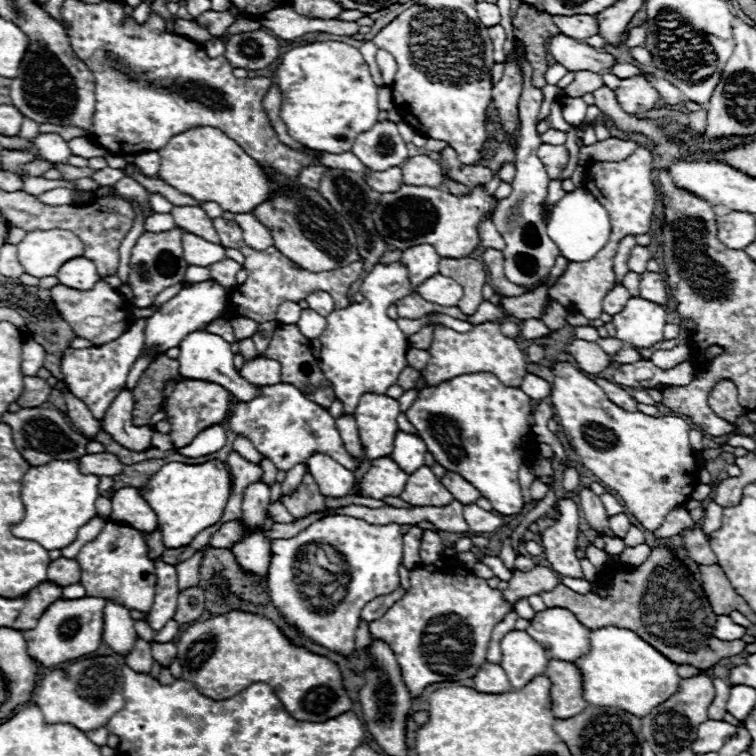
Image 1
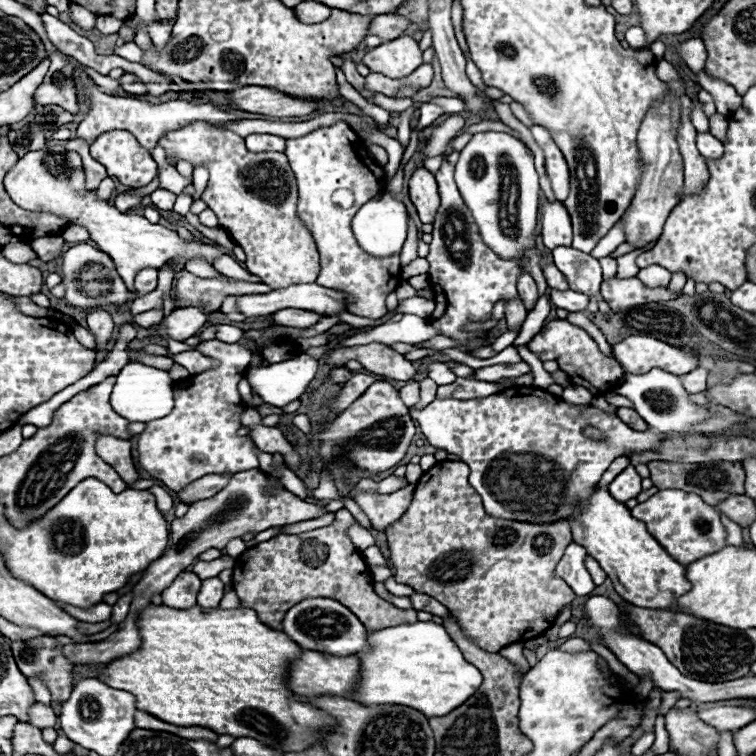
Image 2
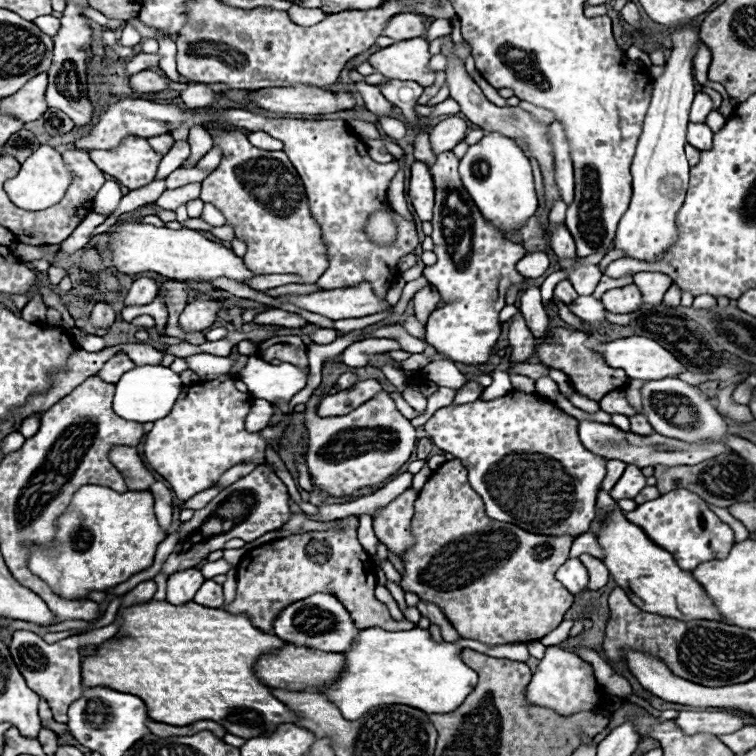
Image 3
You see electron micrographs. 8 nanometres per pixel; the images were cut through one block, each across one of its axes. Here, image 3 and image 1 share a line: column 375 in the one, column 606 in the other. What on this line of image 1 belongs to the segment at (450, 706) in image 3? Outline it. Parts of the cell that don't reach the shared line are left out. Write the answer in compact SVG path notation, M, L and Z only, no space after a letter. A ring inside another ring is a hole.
M606 626L606 628L598 628L594 632L590 632L590 642L592 648L588 652L588 656L582 656L578 662L578 668L582 670L584 676L584 700L588 700L594 706L610 706L610 708L622 708L638 718L648 716L648 712L652 712L652 708L656 708L658 704L662 704L664 700L668 700L670 696L674 696L680 690L680 676L676 672L676 664L670 662L664 654L660 654L656 648L652 648L648 642L644 642L640 636L636 636L632 630L624 630L624 628L616 628L616 626Z

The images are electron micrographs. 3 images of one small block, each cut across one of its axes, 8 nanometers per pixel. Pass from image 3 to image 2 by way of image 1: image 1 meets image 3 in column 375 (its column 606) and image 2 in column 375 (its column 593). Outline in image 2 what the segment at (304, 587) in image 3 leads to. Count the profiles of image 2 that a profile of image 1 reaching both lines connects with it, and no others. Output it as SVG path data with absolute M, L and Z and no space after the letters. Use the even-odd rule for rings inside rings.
M346 508L336 512L336 520L330 526L316 528L302 534L280 534L268 542L248 548L234 566L232 588L242 600L244 608L258 612L258 618L270 628L282 624L284 614L306 598L334 598L350 608L360 622L370 630L390 628L404 622L416 622L416 610L402 610L382 600L372 584L372 574L362 558L362 552L346 536L348 526L354 522Z

